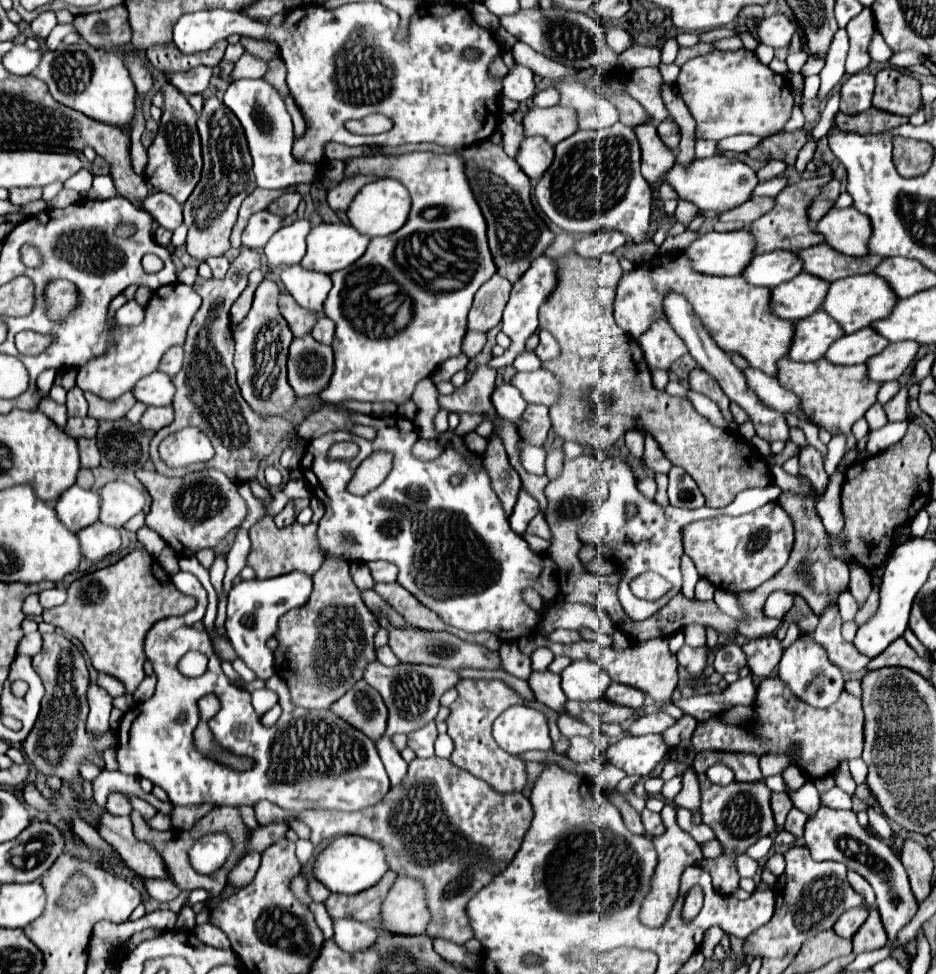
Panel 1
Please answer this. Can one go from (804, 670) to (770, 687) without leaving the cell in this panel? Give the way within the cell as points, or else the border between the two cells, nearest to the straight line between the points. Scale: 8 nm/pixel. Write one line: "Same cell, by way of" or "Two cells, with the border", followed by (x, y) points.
Two cells, with the border (777, 677), (788, 686), (797, 699), (816, 708), (828, 708), (828, 706), (835, 704), (842, 695), (842, 692), (845, 691)

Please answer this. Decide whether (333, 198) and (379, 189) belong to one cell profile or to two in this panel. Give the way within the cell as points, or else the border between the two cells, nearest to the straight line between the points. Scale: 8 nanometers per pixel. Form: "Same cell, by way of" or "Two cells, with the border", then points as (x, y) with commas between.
Two cells, with the border (346, 211), (348, 211), (356, 194), (359, 194), (360, 190), (368, 182), (373, 182), (376, 178)

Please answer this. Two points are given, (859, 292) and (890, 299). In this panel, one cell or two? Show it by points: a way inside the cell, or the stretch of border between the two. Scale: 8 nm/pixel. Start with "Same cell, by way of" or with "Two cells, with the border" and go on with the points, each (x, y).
Same cell, by way of (869, 286)

